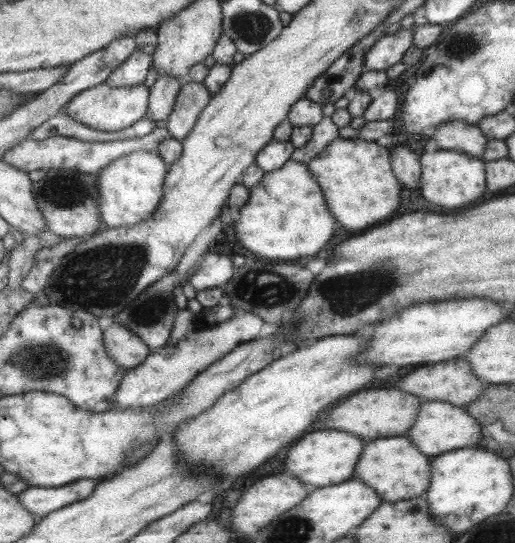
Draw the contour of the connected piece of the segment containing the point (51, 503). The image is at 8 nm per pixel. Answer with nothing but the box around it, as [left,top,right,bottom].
[21,479,101,516]

